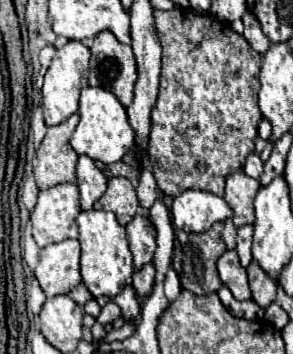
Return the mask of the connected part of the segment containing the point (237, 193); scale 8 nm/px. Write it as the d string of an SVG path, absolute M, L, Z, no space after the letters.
M239 170L227 178L225 202L233 208L235 226L253 224L253 220L255 220L253 200L255 200L255 194L259 192L259 188L261 188L259 180L249 178L243 170Z

